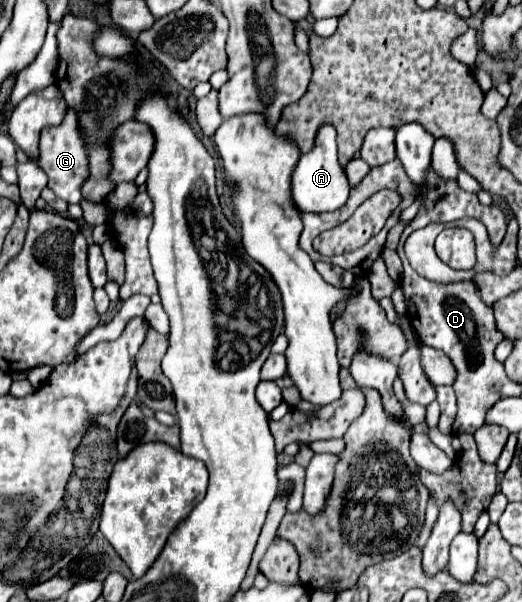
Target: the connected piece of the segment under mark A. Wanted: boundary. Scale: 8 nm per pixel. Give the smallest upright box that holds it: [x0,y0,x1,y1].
[292,124,350,214]

